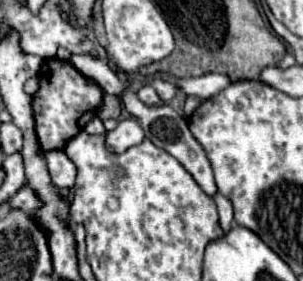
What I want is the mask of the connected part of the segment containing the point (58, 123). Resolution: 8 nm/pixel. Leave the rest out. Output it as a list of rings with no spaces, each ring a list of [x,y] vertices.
[[[44,59],[38,73],[40,89],[32,95],[32,111],[36,121],[36,135],[42,151],[62,151],[66,143],[76,137],[92,117],[98,115],[102,107],[104,89],[98,83],[86,79],[70,61],[62,59]]]

